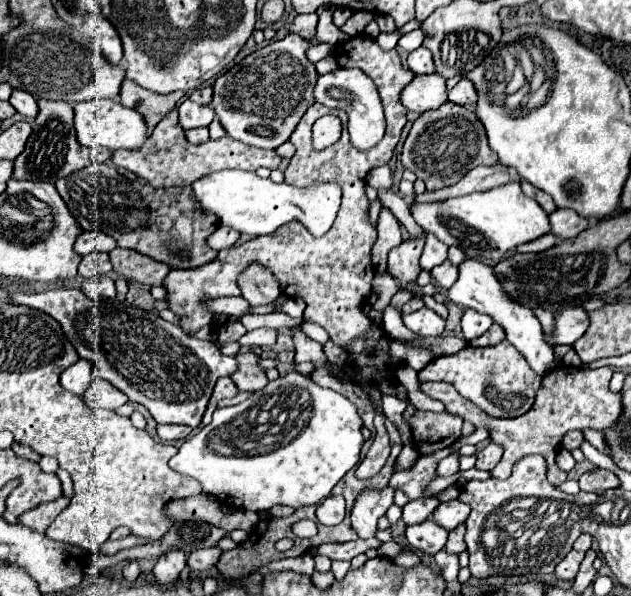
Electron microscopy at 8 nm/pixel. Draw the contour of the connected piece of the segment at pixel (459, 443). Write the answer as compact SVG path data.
M477 428L471 435L462 436L452 444L451 454L458 452L463 445L477 445L488 437L489 432L486 428Z

